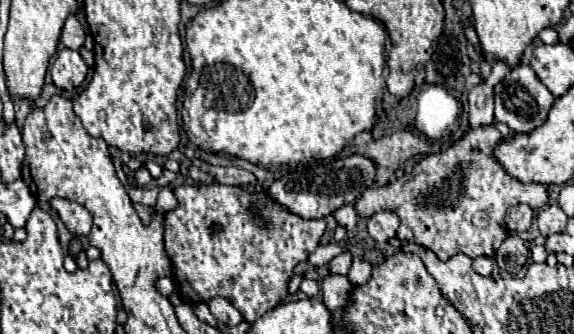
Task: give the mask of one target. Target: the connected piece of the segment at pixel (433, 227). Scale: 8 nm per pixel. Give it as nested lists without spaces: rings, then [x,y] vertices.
[[[483,125],[483,127],[471,127],[455,145],[447,147],[445,151],[437,155],[427,155],[421,159],[411,173],[383,185],[383,187],[369,187],[361,193],[359,199],[355,199],[353,207],[359,217],[369,217],[377,211],[391,211],[399,217],[399,229],[397,237],[403,241],[413,241],[419,245],[425,245],[435,251],[435,255],[441,261],[451,259],[457,253],[465,253],[471,259],[475,257],[493,257],[497,247],[507,237],[505,227],[505,211],[511,205],[529,203],[531,209],[539,209],[547,203],[547,187],[541,183],[521,183],[515,177],[511,177],[505,167],[493,157],[493,149],[501,143],[503,135],[497,131],[495,125]]]

